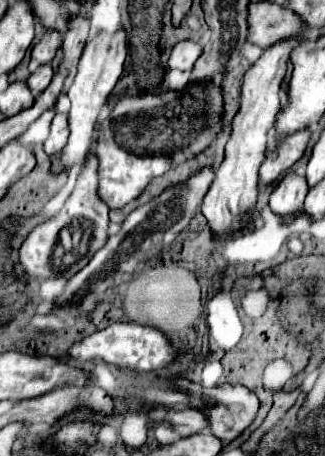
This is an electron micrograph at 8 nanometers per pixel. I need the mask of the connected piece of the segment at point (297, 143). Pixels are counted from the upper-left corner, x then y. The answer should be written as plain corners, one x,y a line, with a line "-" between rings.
303,129
299,131
299,135
287,135
287,139
283,139
283,143
275,147
275,151
267,151
267,157
259,169
261,187
277,181
283,173
287,173
303,157
307,143
309,143
309,131

